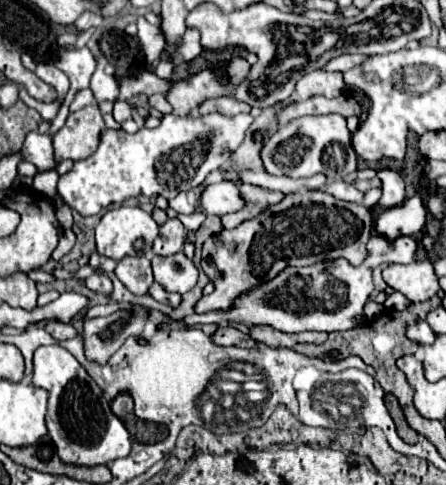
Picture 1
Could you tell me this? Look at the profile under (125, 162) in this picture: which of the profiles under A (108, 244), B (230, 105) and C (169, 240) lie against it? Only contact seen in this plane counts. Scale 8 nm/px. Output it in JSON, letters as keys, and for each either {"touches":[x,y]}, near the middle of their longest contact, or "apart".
{"A":{"touches":[113,205]},"B":{"touches":[223,115]},"C":"apart"}

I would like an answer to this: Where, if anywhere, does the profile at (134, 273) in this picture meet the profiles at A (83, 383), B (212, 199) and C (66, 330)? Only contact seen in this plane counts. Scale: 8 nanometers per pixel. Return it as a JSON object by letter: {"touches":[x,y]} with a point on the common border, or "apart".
{"A":"apart","B":"apart","C":"apart"}

